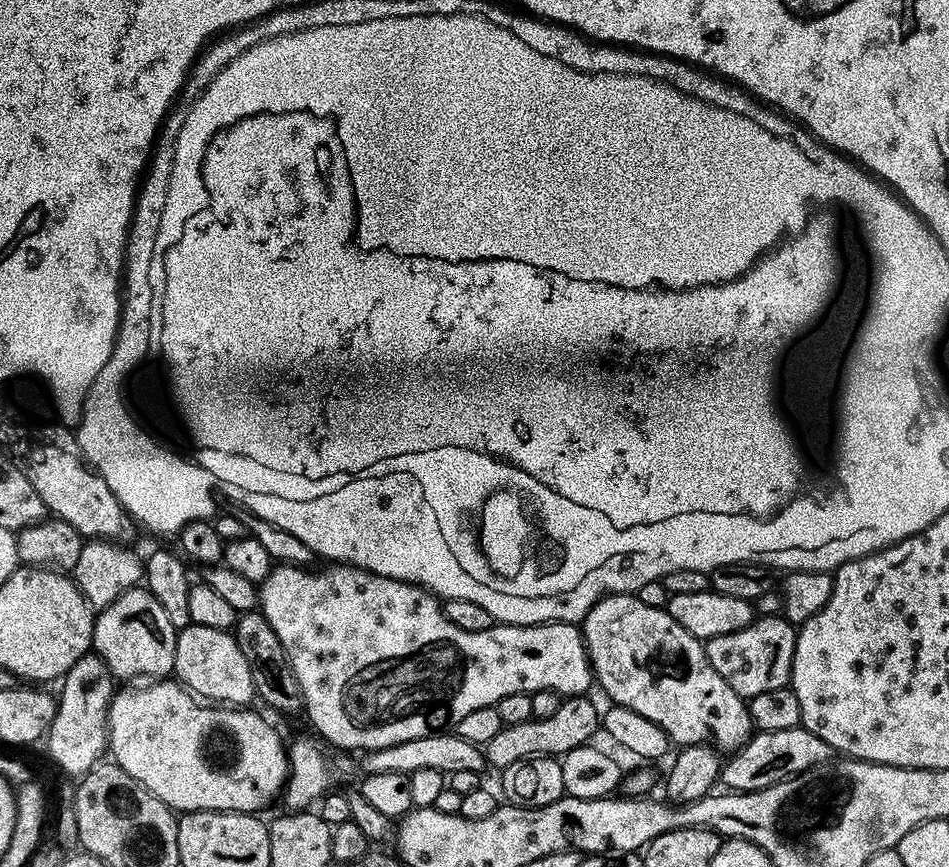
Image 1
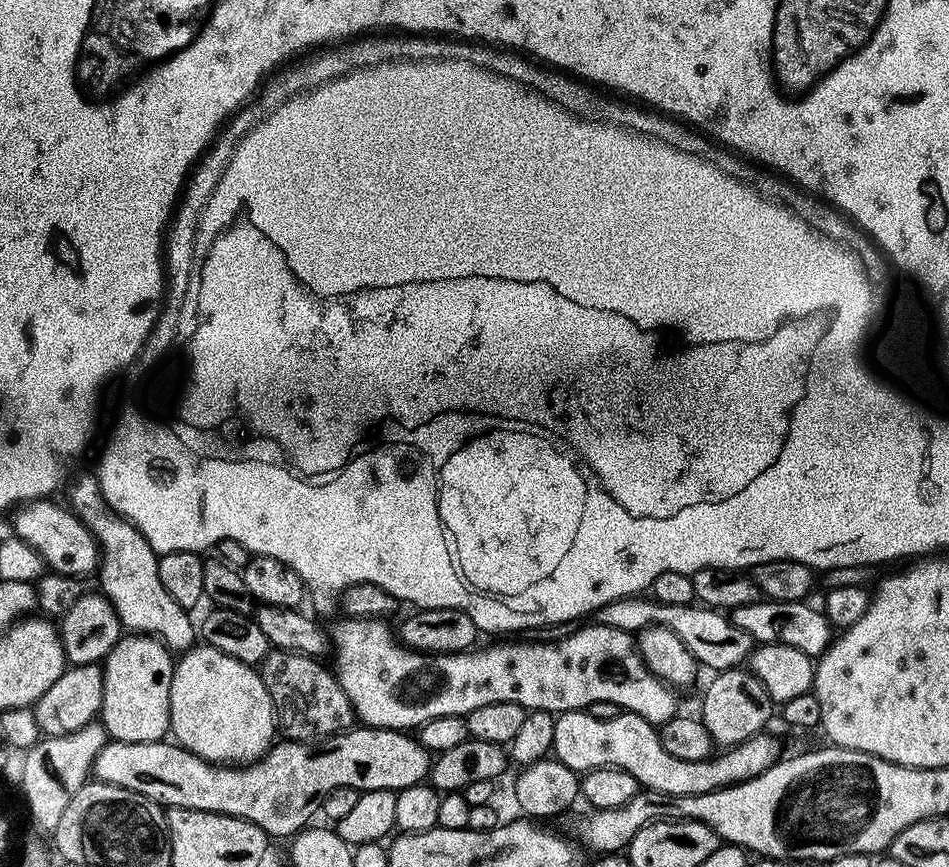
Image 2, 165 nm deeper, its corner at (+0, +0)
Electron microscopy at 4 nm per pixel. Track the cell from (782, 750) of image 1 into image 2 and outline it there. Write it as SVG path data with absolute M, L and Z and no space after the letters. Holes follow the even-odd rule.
M586 710L562 712L556 716L552 752L555 759L583 774L592 768L621 768L640 784L641 789L661 792L667 796L693 796L706 794L730 784L741 784L765 772L781 759L780 744L769 734L757 734L740 744L733 744L719 756L707 760L674 758L662 746L660 733L650 723L634 712L621 711L619 716L603 720L594 718Z

